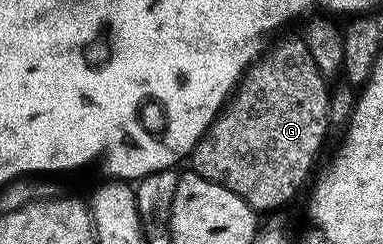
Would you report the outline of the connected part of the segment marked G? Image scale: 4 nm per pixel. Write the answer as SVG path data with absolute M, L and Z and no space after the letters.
M291 36L284 44L279 44L275 49L272 47L270 50L264 51L263 55L256 60L255 65L249 69L246 76L239 81L239 87L235 89L230 100L227 101L227 107L219 113L219 116L213 122L211 127L206 134L201 138L201 142L195 147L194 152L189 157L189 164L192 164L194 175L205 178L209 182L214 184L220 184L228 188L233 194L237 194L241 197L245 203L253 209L257 214L275 214L302 190L303 187L308 184L312 179L311 171L315 168L315 163L319 160L319 151L323 148L323 143L329 139L329 133L331 131L329 122L329 110L330 100L332 93L329 91L328 79L324 78L321 71L318 70L317 64L313 60L313 56L310 53L309 46L303 38Z

